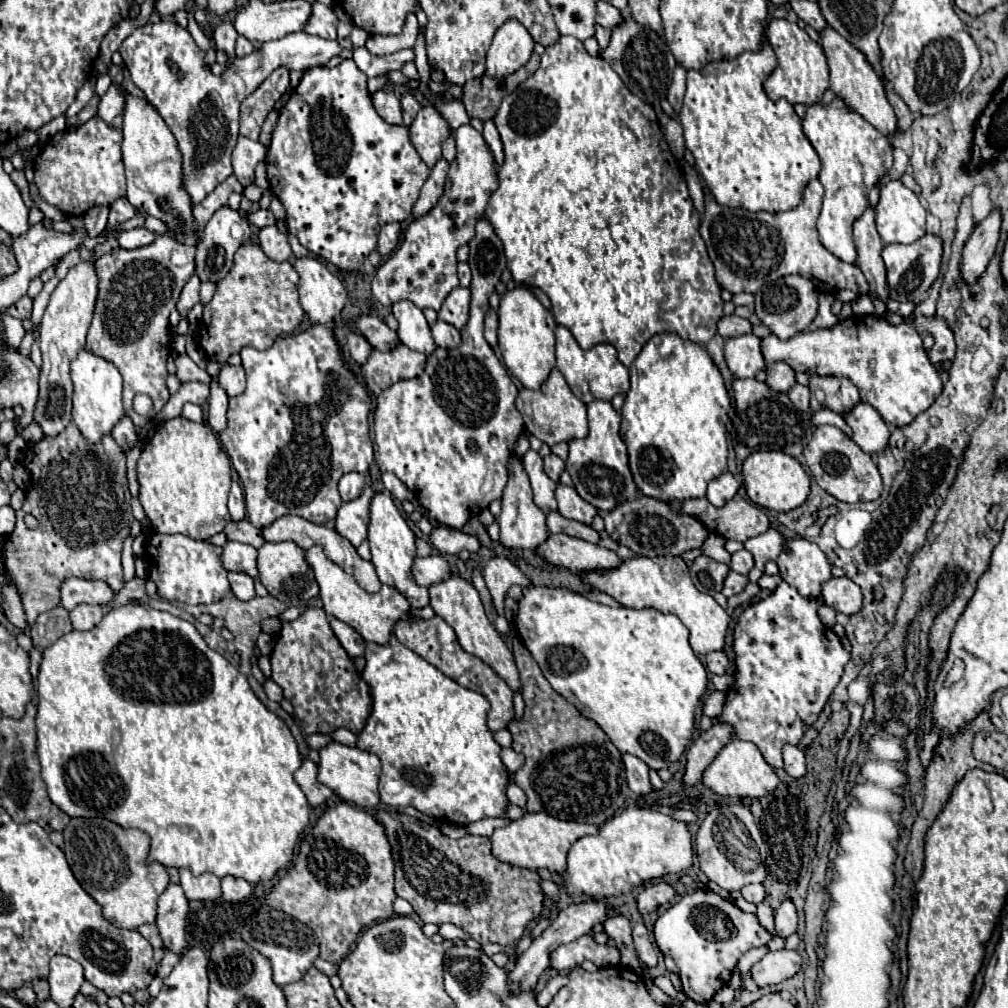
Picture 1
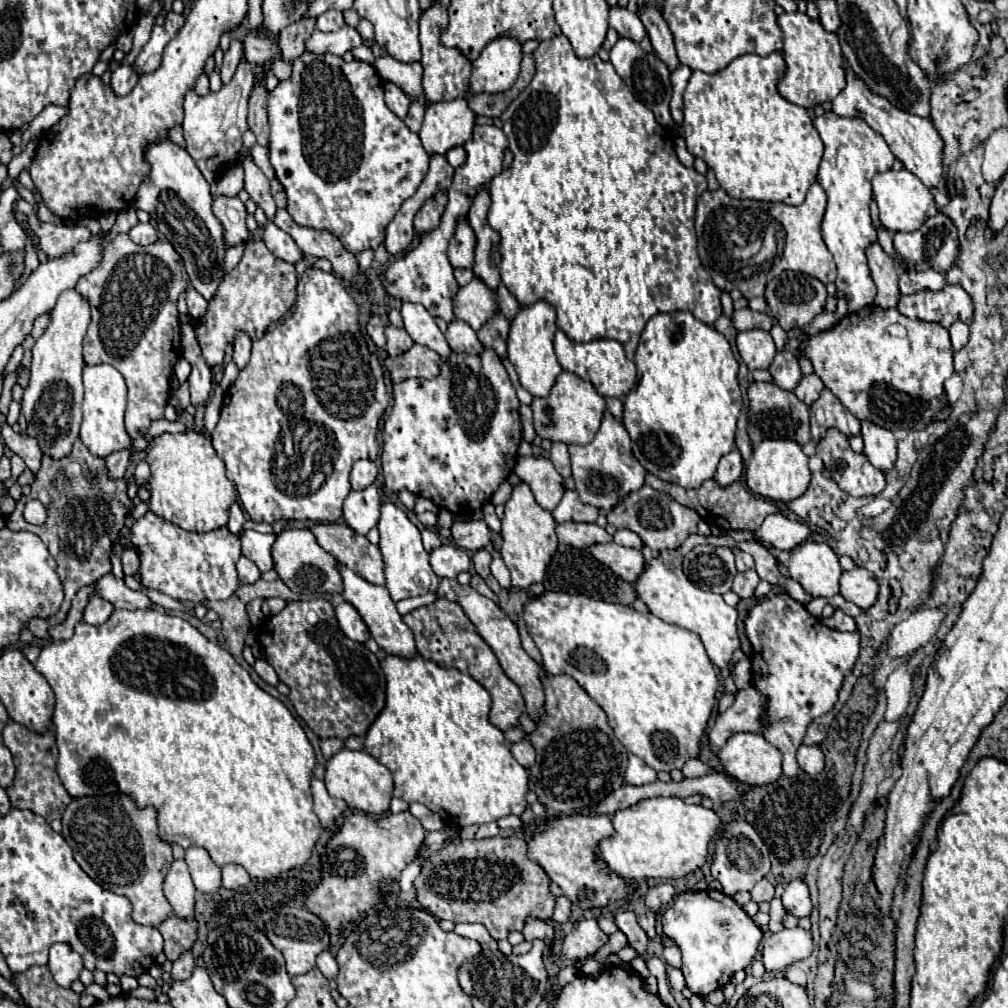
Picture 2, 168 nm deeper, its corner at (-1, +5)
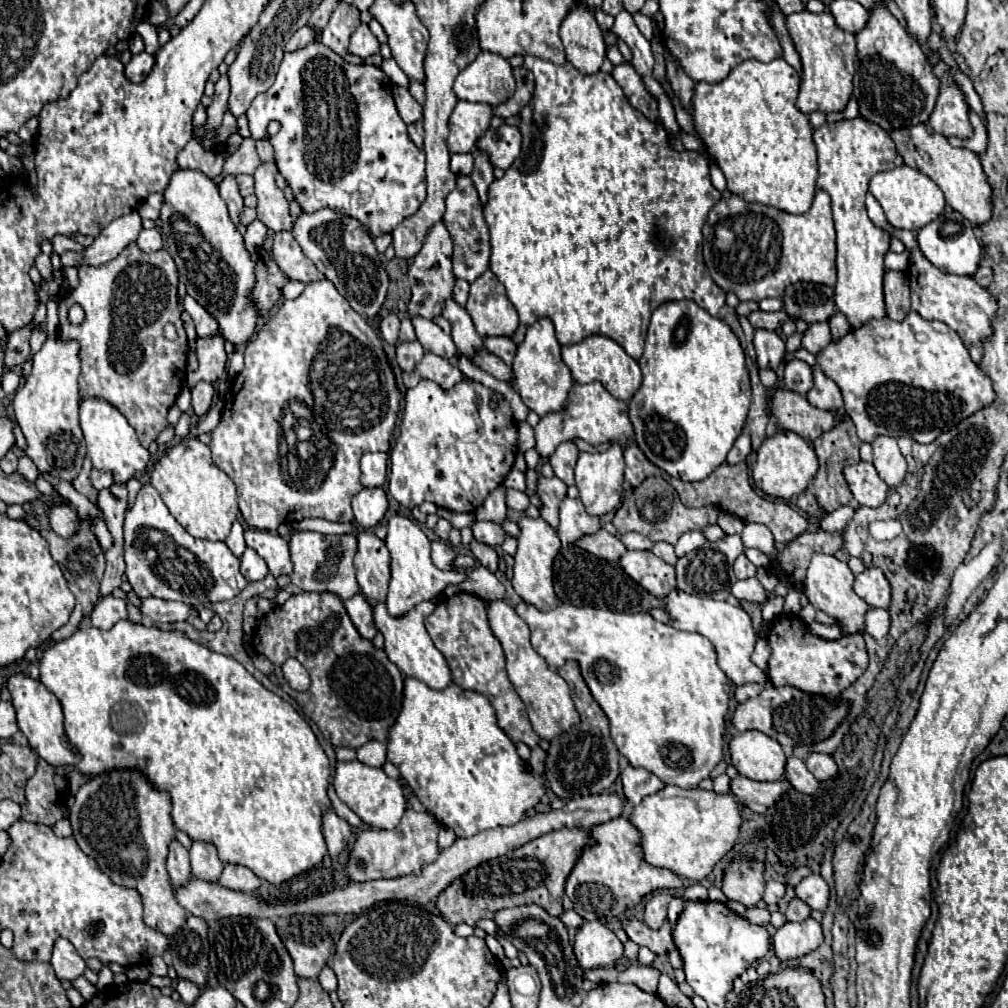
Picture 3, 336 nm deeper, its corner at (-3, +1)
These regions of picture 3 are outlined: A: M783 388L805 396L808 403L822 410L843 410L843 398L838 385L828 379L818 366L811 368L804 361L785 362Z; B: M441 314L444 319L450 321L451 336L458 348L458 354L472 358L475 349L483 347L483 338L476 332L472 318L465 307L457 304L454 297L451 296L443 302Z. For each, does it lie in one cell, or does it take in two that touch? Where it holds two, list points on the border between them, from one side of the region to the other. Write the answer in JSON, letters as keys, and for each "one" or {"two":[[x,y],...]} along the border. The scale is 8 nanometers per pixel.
{"A":{"two":[[813,368],[812,386],[805,395]]},"B":"one"}

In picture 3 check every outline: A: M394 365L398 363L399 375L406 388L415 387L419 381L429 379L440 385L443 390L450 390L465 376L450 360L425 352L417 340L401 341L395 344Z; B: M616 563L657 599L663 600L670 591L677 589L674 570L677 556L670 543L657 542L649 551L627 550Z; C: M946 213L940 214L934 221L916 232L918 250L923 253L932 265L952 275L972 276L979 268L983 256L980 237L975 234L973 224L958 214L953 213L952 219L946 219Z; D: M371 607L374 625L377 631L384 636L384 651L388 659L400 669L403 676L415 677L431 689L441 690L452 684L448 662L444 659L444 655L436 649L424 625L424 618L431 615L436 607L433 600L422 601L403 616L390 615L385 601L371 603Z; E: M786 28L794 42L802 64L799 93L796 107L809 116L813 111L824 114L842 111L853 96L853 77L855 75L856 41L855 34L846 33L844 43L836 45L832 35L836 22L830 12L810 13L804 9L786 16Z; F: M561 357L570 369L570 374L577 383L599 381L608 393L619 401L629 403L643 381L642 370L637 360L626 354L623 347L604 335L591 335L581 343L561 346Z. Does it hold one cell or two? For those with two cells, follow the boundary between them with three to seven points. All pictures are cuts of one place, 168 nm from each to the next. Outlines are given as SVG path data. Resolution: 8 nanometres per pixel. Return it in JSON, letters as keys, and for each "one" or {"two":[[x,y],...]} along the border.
{"A":{"two":[[425,352],[411,371],[400,371]]},"B":{"two":[[651,549],[657,556],[673,566]]},"C":"one","D":"one","E":"one","F":"one"}

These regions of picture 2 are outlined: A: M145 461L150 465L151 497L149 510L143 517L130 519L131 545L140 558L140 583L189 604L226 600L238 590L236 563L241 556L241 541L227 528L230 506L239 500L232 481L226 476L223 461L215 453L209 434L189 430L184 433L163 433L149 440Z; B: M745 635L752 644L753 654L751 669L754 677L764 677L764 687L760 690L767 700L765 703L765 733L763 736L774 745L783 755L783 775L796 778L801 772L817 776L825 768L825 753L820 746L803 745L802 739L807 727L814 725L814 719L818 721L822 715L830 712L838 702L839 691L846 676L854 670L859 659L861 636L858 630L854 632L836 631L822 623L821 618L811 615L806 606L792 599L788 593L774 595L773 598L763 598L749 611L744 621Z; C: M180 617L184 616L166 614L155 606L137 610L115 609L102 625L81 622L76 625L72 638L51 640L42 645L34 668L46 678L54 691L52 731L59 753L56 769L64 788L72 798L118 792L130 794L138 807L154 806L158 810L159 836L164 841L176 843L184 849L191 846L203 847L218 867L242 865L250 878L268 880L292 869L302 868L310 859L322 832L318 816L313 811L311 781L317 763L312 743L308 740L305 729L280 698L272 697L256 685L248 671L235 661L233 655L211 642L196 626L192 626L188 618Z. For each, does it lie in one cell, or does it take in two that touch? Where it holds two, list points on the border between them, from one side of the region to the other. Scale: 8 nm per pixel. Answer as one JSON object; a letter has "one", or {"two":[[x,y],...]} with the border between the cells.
{"A":{"two":[[148,510],[152,510],[192,532],[205,532],[213,528],[226,526]]},"B":{"two":[[801,743],[795,752],[795,758],[801,771]]},"C":"one"}

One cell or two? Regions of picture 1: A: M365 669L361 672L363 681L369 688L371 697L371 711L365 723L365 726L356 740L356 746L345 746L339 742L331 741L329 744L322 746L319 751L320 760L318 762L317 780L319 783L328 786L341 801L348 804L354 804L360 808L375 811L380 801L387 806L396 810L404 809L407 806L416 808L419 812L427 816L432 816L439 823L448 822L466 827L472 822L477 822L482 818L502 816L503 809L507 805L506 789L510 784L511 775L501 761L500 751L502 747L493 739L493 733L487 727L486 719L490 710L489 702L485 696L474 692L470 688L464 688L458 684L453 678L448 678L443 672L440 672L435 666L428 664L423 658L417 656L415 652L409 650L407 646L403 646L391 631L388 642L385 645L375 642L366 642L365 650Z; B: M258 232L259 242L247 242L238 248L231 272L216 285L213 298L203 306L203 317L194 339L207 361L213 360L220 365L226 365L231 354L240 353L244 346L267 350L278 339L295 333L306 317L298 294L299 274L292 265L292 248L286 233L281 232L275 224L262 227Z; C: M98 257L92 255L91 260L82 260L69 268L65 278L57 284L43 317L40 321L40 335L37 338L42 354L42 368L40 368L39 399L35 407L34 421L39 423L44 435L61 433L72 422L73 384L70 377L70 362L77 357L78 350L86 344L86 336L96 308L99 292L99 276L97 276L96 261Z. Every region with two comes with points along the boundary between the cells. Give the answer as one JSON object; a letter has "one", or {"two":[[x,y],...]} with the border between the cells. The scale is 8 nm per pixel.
{"A":{"two":[[355,747],[367,749],[378,758],[380,773],[377,789],[380,800]]},"B":{"two":[[258,243],[260,248],[274,261],[290,260]]},"C":"one"}

